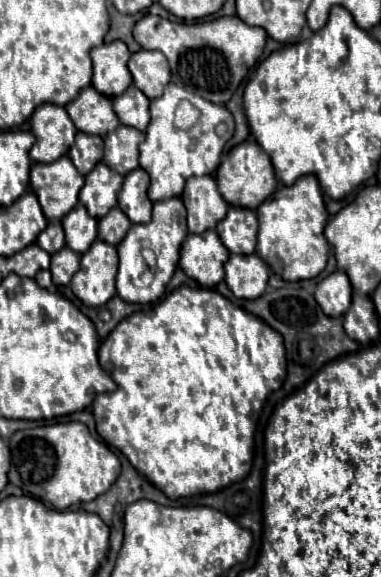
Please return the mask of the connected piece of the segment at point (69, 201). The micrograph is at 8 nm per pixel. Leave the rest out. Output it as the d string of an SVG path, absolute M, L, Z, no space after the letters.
M65 155L57 163L35 163L31 167L31 189L49 221L61 221L75 205L83 187L83 175Z

